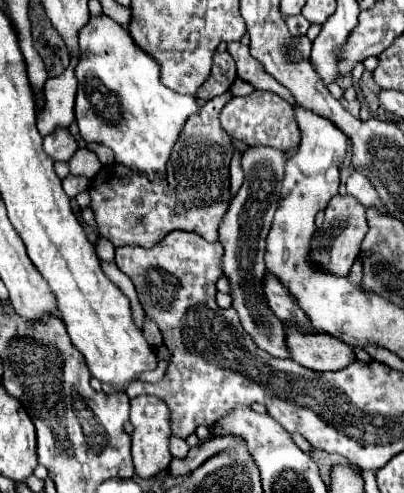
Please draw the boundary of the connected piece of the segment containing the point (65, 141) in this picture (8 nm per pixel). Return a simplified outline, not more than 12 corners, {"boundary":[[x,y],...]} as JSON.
{"boundary":[[69,129],[43,139],[53,161],[69,161],[79,147]]}

